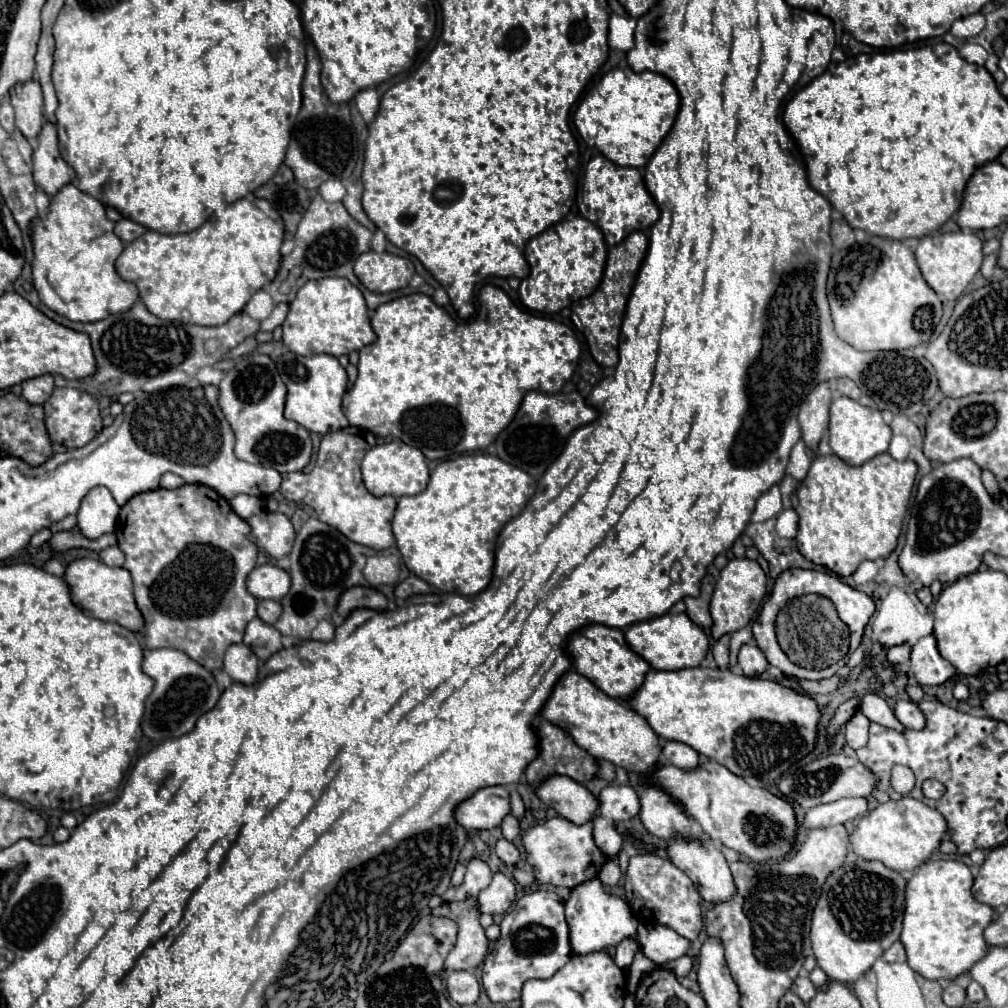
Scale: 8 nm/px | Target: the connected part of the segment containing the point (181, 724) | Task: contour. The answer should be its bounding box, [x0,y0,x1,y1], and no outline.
[142,650,220,740]

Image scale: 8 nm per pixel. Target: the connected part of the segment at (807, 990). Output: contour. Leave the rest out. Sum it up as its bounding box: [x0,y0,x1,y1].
[792,976,816,1004]

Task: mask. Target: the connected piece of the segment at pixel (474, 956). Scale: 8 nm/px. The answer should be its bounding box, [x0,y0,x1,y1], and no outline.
[432,898,488,972]

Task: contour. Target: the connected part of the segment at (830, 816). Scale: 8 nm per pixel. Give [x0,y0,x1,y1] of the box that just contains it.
[804,798,868,828]

